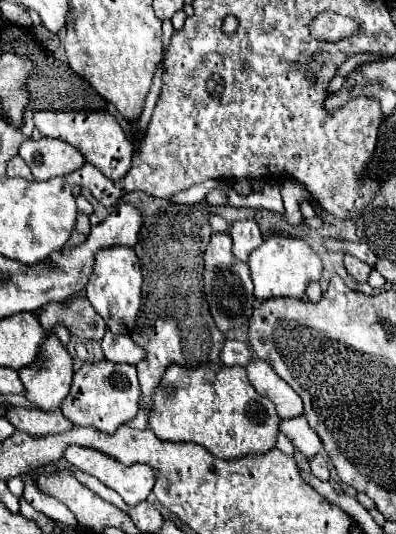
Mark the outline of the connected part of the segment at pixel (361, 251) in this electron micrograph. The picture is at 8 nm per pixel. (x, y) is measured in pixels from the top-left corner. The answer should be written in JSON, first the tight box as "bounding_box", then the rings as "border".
{"bounding_box":[325,241,377,267],"border":[[[325,241],[327,243],[327,247],[331,247],[331,251],[343,251],[343,253],[351,253],[353,257],[357,257],[357,259],[361,259],[363,263],[367,263],[367,265],[371,265],[371,267],[375,267],[375,263],[377,263],[377,257],[375,257],[375,253],[365,245],[365,243],[339,243],[339,241]]]}

